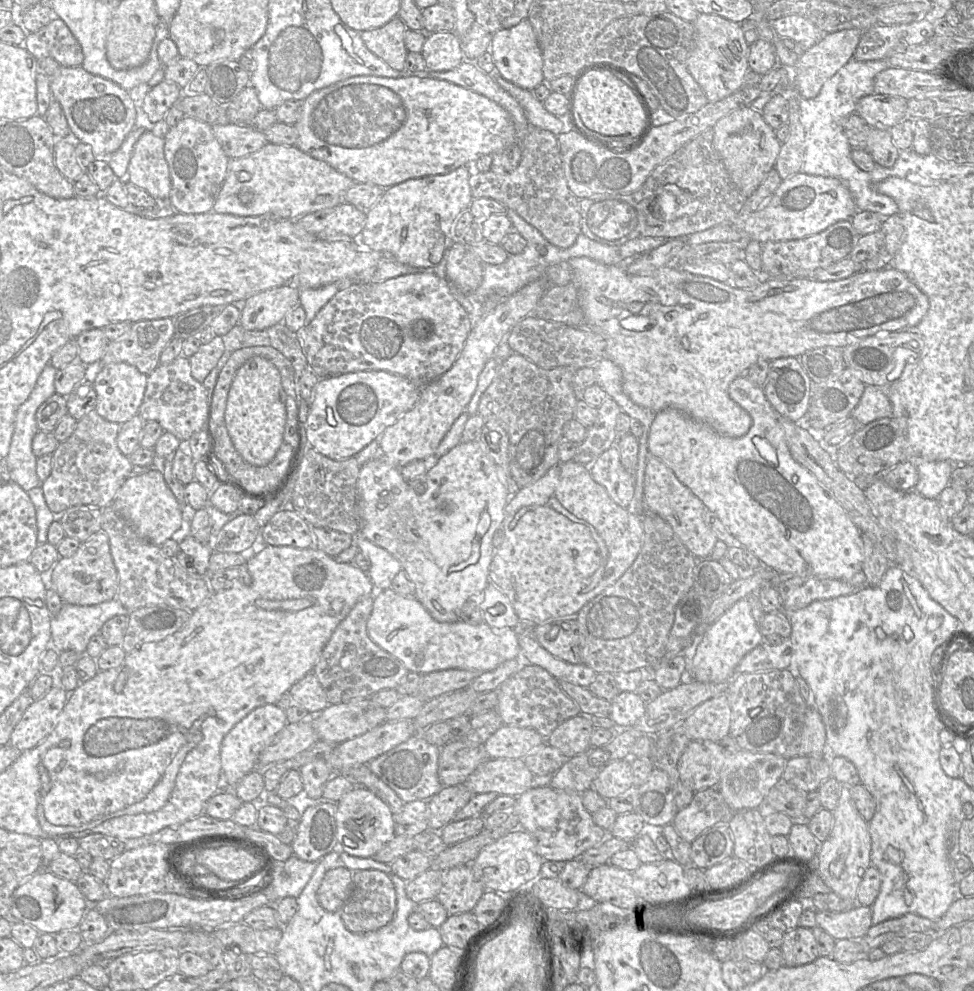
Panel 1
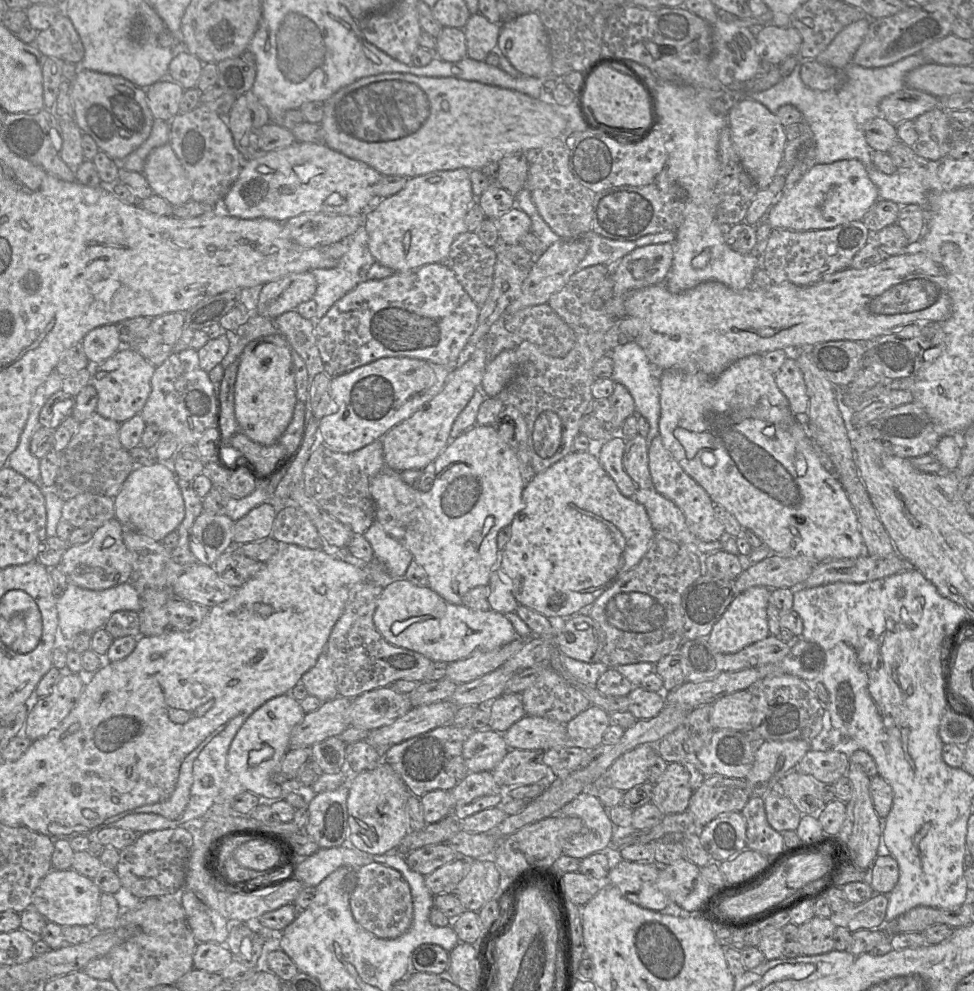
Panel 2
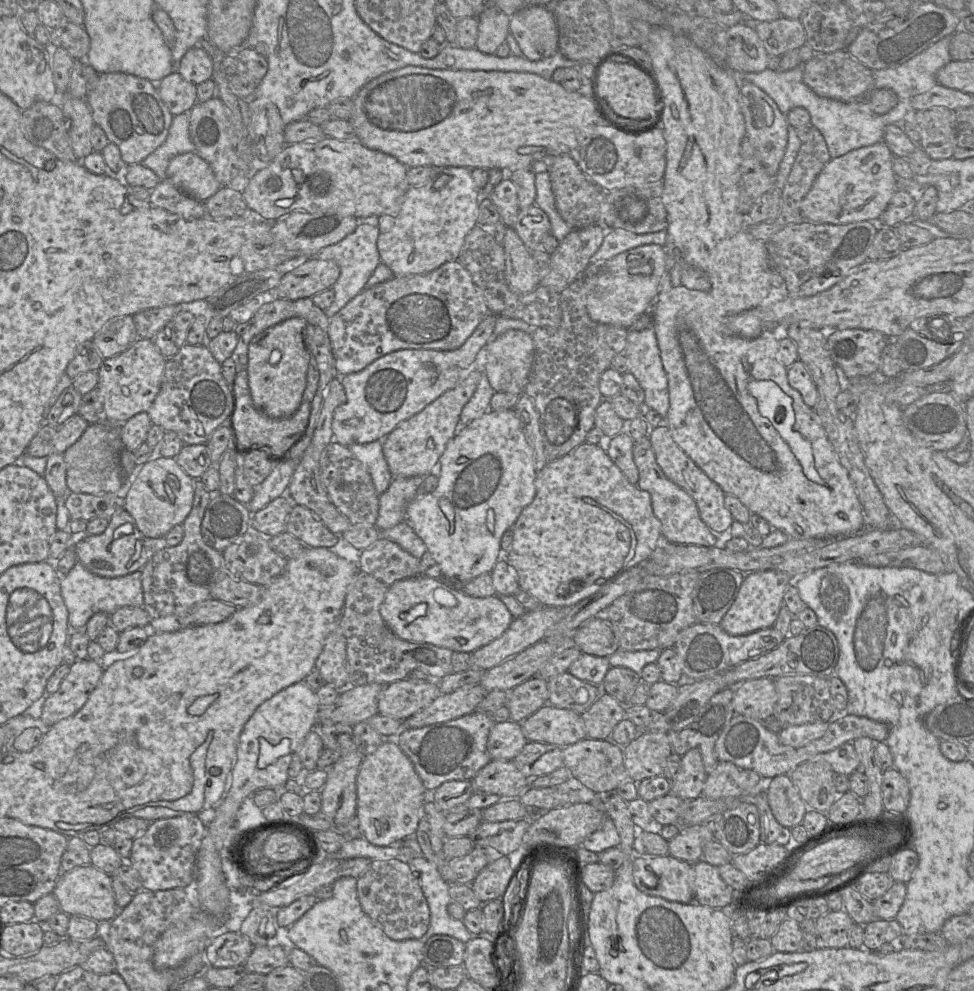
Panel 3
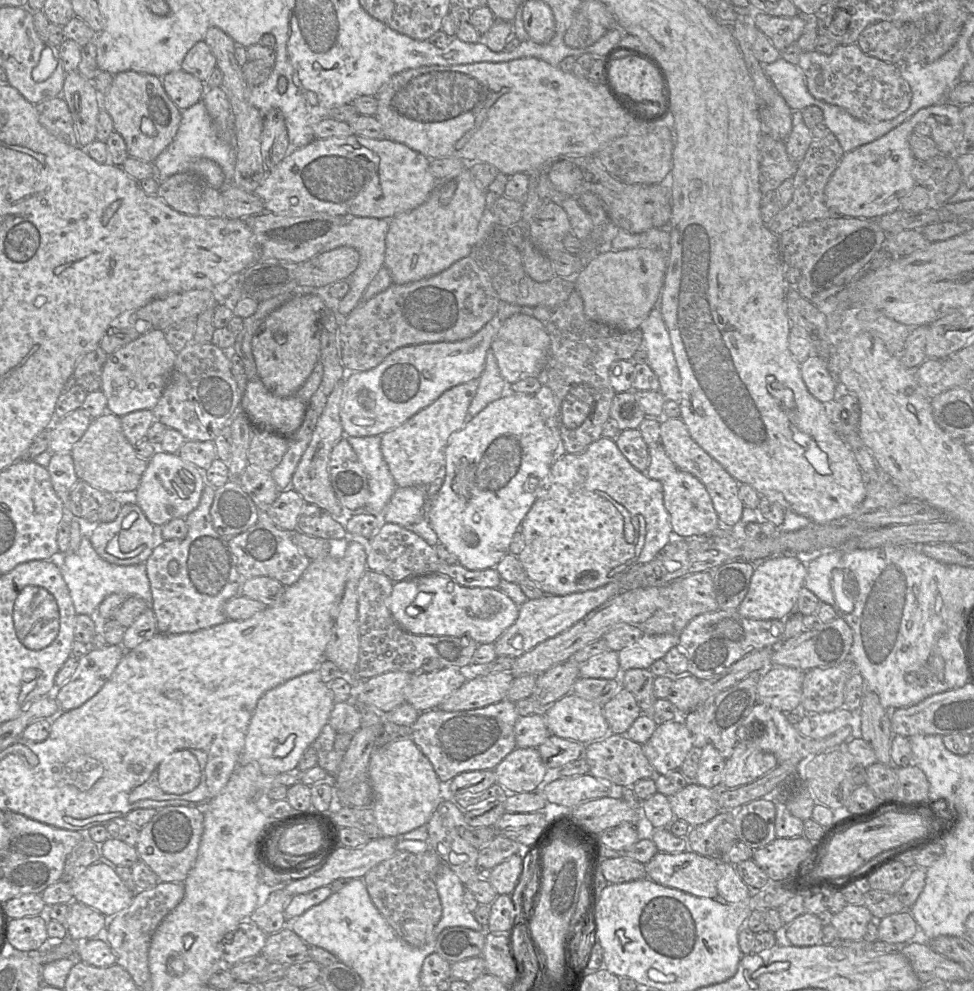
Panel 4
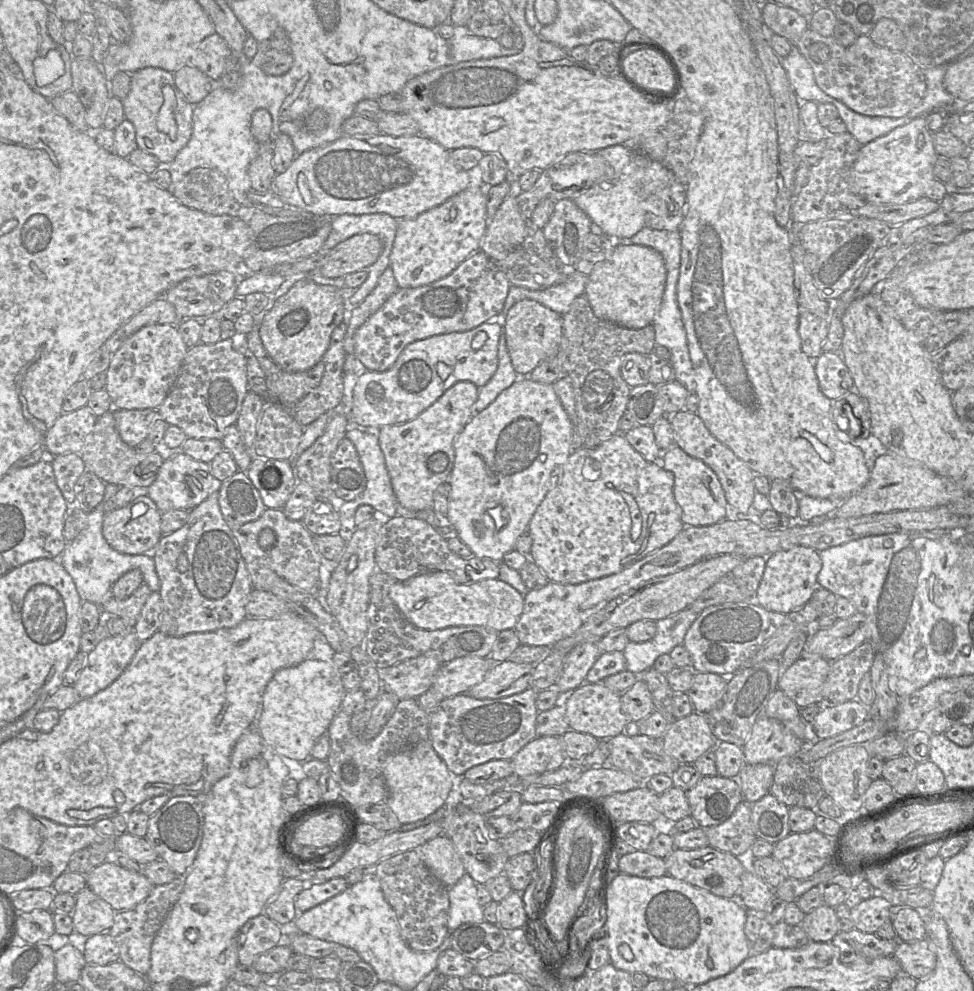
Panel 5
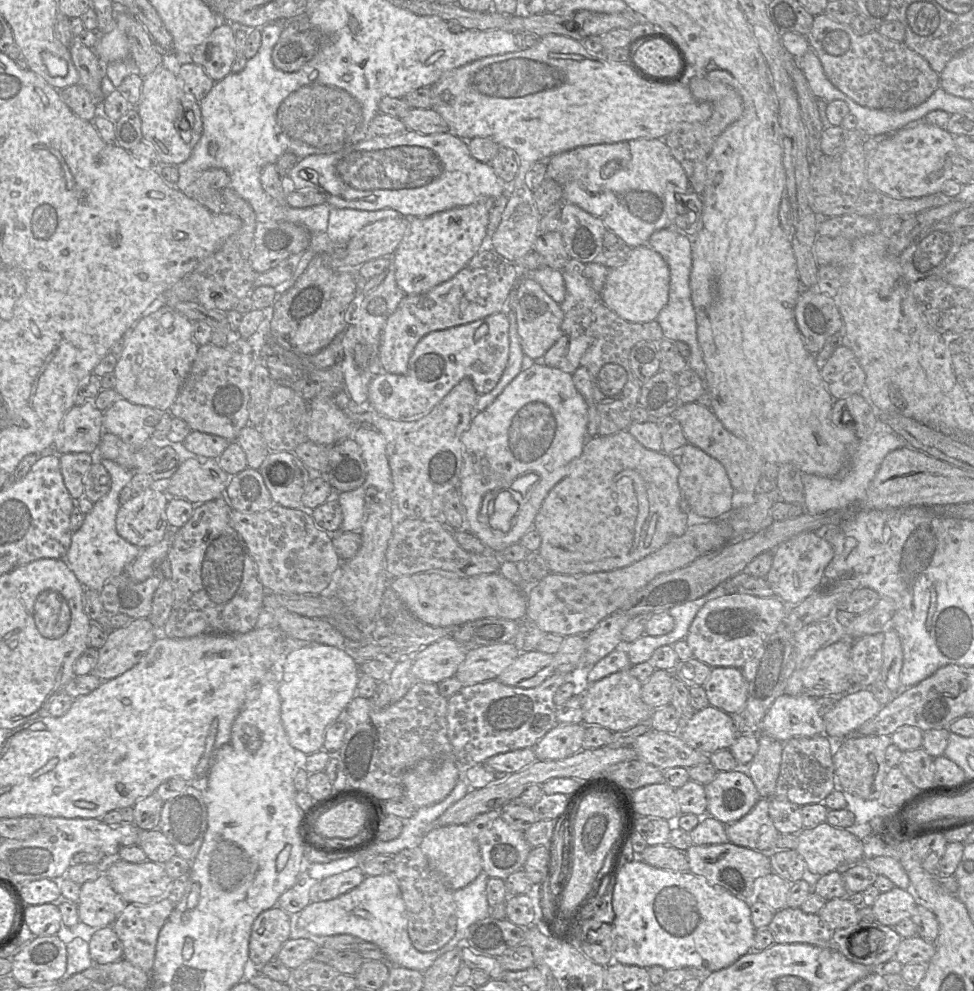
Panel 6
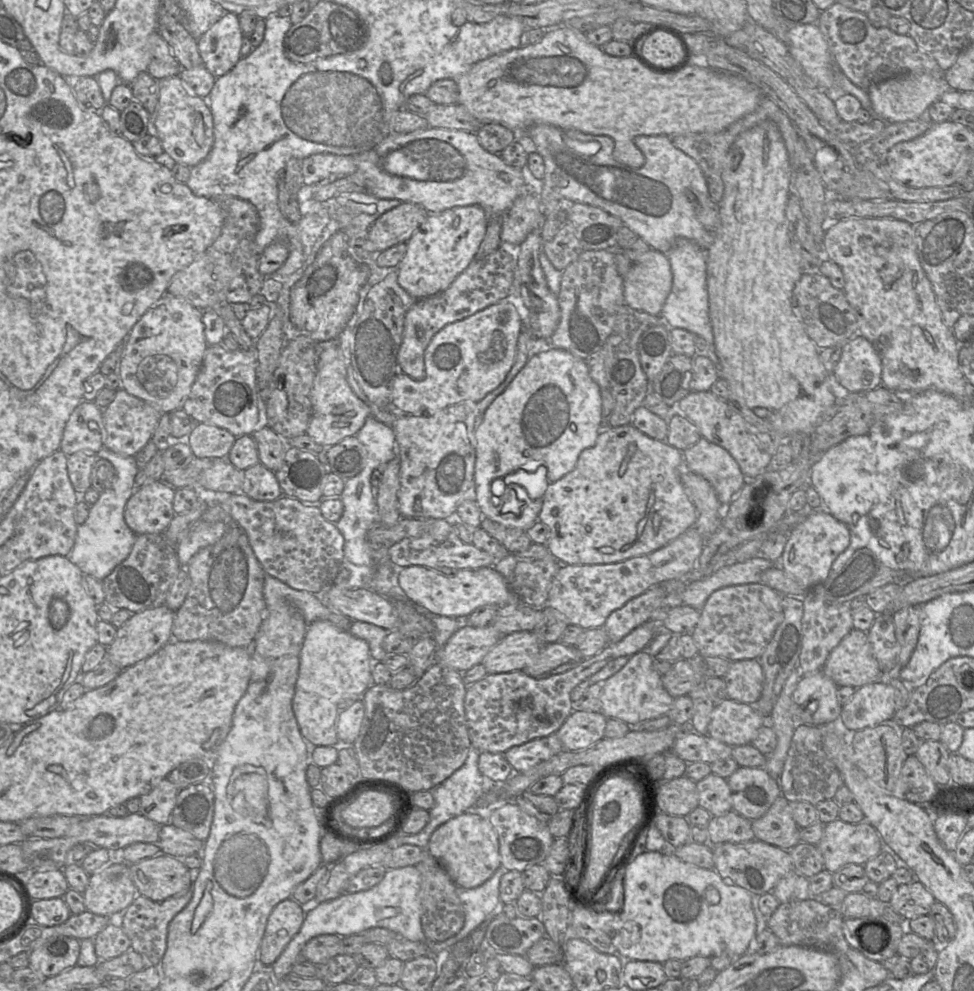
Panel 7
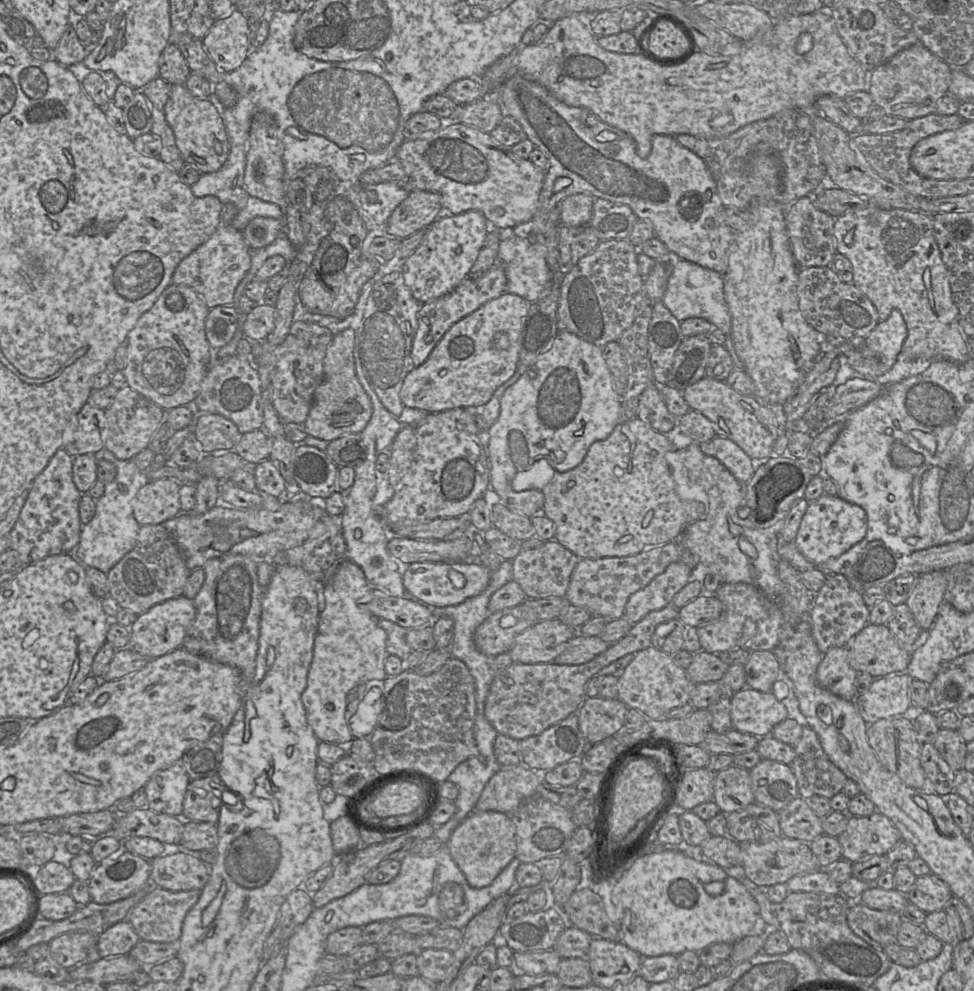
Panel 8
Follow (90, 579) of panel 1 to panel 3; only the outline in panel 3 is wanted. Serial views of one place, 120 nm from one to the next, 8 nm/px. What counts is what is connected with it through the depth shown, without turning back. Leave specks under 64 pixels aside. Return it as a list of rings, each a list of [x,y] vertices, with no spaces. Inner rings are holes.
[[[126,511],[114,513],[107,528],[98,535],[81,535],[74,540],[77,560],[89,572],[114,578],[141,570],[159,545],[156,540],[145,537],[138,529],[133,517]]]

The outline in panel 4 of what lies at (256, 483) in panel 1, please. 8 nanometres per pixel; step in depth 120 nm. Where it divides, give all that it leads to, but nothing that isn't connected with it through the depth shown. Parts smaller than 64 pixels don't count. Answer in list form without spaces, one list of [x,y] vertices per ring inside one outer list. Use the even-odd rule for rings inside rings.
[[[253,356],[253,360],[252,360],[252,363],[253,363],[253,366],[255,367],[255,370],[256,370],[256,377],[257,378],[253,378],[253,379],[250,379],[247,383],[247,386],[246,386],[246,389],[245,389],[245,392],[243,393],[242,395],[242,398],[241,398],[241,407],[243,408],[243,410],[246,412],[246,414],[248,415],[249,419],[251,420],[252,424],[255,426],[255,427],[259,427],[259,428],[264,428],[264,429],[267,429],[267,430],[271,430],[271,431],[274,431],[276,433],[279,433],[281,435],[284,435],[286,437],[290,437],[290,436],[293,436],[295,434],[295,432],[300,428],[300,426],[302,425],[303,423],[303,420],[304,420],[304,417],[305,417],[305,414],[306,414],[306,410],[307,410],[307,404],[308,402],[310,401],[311,397],[314,395],[314,393],[318,390],[321,382],[322,382],[322,378],[323,378],[323,373],[324,373],[324,369],[323,369],[323,365],[322,363],[319,361],[311,375],[308,377],[308,379],[306,380],[306,382],[299,388],[299,390],[296,392],[295,396],[288,396],[288,397],[280,397],[280,396],[277,396],[275,394],[273,394],[272,392],[270,392],[264,385],[263,383],[261,382],[261,380],[259,379],[258,375],[257,375],[257,368],[256,368],[256,363],[255,363],[255,359],[254,359],[254,356]]]

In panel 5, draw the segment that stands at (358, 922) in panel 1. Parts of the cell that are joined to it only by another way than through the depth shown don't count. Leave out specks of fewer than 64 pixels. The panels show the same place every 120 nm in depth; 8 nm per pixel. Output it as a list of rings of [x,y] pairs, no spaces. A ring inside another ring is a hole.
[[[414,849],[380,861],[376,865],[375,876],[385,899],[395,911],[404,942],[418,952],[437,949],[449,934],[449,887],[429,870]]]

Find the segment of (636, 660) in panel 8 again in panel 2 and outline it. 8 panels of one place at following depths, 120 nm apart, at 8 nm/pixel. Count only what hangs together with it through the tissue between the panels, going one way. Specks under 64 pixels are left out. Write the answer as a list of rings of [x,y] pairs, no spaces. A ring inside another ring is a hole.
[[[524,716],[503,737],[509,749],[545,751],[570,746],[564,723],[536,716]]]

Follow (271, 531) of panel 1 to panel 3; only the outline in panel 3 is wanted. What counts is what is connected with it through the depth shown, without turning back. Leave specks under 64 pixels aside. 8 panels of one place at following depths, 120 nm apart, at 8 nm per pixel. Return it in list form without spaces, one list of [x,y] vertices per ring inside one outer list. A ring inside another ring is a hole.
[[[294,505],[287,516],[285,531],[309,547],[332,547],[341,536],[332,533],[320,518],[301,505]]]

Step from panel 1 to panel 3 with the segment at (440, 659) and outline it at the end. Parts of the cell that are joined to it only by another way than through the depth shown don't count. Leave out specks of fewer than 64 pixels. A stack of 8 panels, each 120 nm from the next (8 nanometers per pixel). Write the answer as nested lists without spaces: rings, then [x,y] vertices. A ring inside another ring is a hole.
[[[416,575],[388,586],[380,614],[399,638],[415,643],[430,643],[453,652],[472,653],[500,637],[514,617],[498,595],[472,597],[443,578]]]

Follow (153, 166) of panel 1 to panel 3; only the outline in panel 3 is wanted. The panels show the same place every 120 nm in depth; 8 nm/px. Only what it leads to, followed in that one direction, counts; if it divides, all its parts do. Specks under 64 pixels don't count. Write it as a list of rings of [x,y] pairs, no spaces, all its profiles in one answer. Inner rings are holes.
[[[195,152],[174,156],[166,175],[166,180],[199,201],[208,199],[221,187],[210,165]]]

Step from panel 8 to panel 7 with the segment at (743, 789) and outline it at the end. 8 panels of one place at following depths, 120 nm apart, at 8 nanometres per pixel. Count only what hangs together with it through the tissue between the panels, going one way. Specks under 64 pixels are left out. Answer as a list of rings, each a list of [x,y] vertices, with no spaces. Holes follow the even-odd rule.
[[[709,774],[696,782],[699,806],[712,816],[720,816],[732,810],[731,792],[725,778]]]

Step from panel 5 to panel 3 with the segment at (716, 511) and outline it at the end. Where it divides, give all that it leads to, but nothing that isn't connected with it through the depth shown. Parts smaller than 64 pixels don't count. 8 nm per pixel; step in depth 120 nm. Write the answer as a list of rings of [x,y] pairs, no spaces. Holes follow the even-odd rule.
[[[649,436],[635,441],[633,459],[639,474],[637,486],[651,496],[653,513],[661,522],[663,539],[674,544],[706,547],[716,546],[722,542],[722,537],[711,531],[702,521],[694,499],[665,476],[656,461]]]

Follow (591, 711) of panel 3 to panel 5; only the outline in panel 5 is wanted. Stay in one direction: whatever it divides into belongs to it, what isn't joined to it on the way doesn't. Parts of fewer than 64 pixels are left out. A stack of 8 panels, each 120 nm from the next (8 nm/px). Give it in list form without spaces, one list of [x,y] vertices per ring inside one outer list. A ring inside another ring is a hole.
[[[639,679],[621,694],[621,710],[629,722],[637,723],[655,711],[651,693],[644,680]]]

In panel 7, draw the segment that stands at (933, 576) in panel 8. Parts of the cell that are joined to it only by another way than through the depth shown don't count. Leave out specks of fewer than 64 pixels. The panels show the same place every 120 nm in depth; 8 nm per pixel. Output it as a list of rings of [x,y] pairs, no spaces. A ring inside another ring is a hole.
[[[921,605],[909,606],[893,614],[899,668],[906,665],[916,647],[921,627],[920,609]]]

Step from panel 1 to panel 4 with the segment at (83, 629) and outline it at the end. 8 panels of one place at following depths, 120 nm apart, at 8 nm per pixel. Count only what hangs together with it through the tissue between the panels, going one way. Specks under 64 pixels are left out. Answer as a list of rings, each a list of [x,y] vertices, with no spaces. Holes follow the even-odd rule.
[[[87,532],[83,535],[80,546],[74,553],[64,554],[59,551],[47,560],[59,567],[69,589],[75,612],[78,615],[93,616],[103,600],[111,594],[122,594],[126,597],[138,596],[150,605],[152,594],[145,563],[116,565],[105,561],[93,549],[90,534],[91,532]]]

